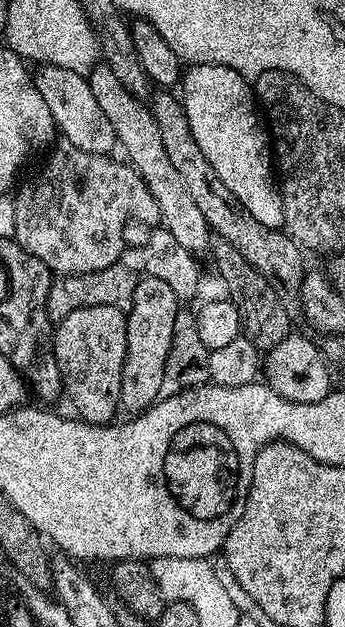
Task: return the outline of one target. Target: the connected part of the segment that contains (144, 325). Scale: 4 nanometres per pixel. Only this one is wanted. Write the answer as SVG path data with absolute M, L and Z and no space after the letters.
M144 274L137 279L132 305L126 310L126 362L122 366L122 390L120 391L120 408L128 411L129 417L139 416L151 408L164 392L164 375L166 374L166 354L170 354L170 338L174 338L174 318L182 311L182 302L166 286L166 282Z

